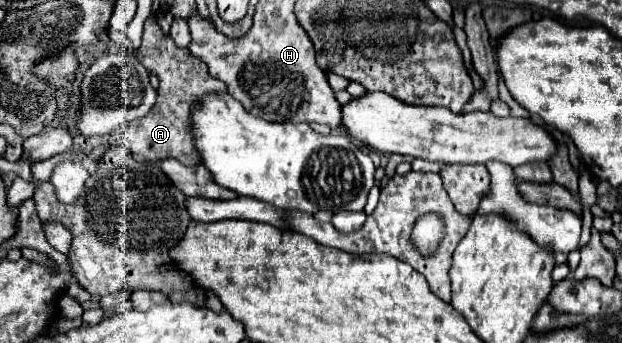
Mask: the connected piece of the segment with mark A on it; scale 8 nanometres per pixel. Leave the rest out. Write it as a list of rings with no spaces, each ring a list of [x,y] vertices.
[[[147,20],[143,28],[143,42],[137,52],[139,62],[159,76],[159,88],[157,88],[157,102],[149,116],[137,118],[129,124],[129,144],[133,154],[147,156],[151,162],[161,162],[167,158],[175,158],[185,166],[199,166],[201,156],[197,156],[197,148],[193,144],[193,132],[191,132],[191,110],[201,102],[205,94],[211,92],[227,92],[225,84],[221,80],[215,80],[209,76],[205,64],[189,50],[181,50],[173,44],[171,38],[163,36],[159,24],[155,20]]]

